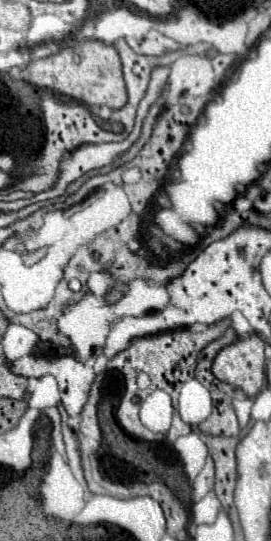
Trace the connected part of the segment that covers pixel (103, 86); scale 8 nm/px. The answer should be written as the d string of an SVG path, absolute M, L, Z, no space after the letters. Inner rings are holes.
M96 40L80 42L80 54L78 54L78 48L66 46L66 48L60 48L58 54L52 54L50 58L32 62L22 70L22 78L36 88L48 88L52 92L78 100L86 106L108 106L110 110L120 110L128 102L120 56L116 48Z

